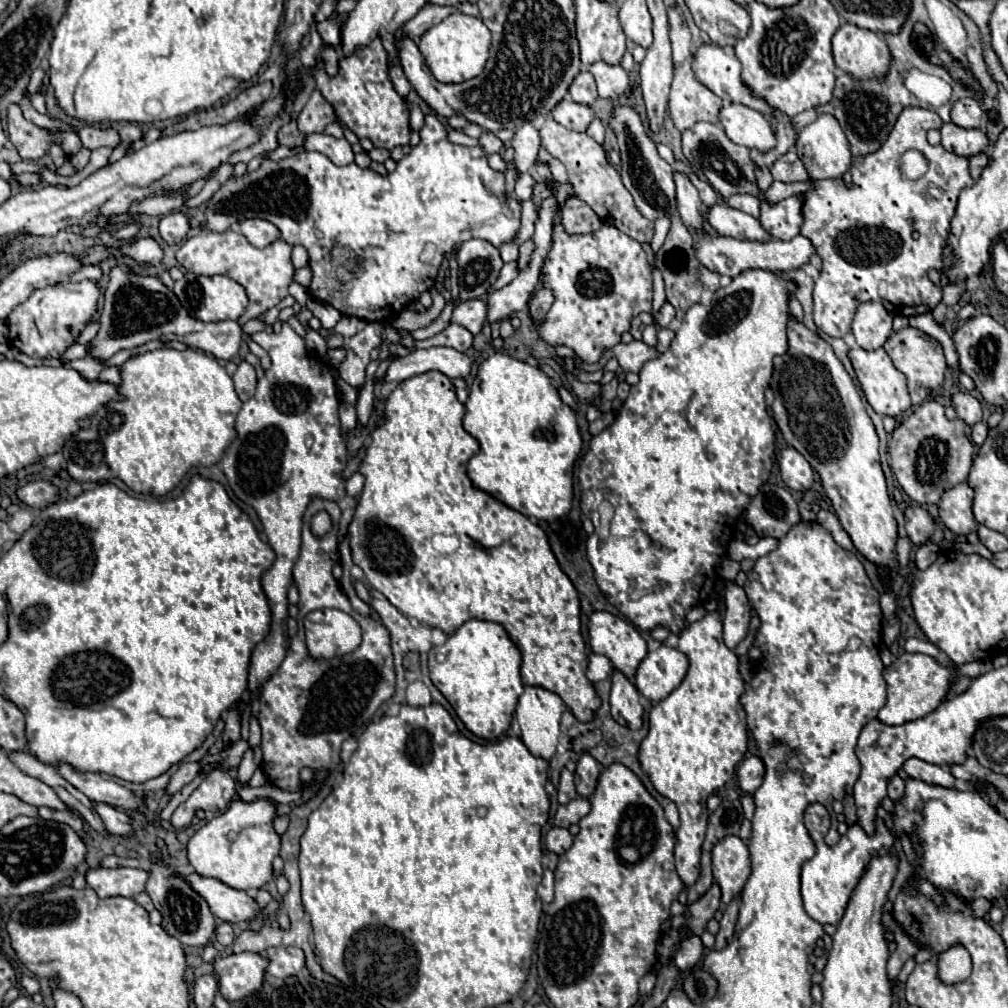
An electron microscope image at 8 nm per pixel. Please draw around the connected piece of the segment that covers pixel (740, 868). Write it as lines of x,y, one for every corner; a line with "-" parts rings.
725,837
713,847
713,877
721,887
721,901
729,905
741,895
751,875
747,845
739,837

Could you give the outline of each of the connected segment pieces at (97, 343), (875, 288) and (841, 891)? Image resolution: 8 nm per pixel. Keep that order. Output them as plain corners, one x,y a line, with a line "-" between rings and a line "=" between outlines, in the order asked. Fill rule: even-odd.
119,263
109,273
109,283
103,295
103,309
99,315
99,331
93,341
87,343
87,357
105,361
121,349
133,349
147,341
181,341
191,349
201,349
217,359
231,359
241,345
243,333
237,321
203,323
187,313
175,293
167,289
159,277
137,275
129,265
=
907,107
897,117
895,127
891,129
887,141
861,161
853,161
853,185
847,187
843,181
815,181
815,187
805,193
805,205
803,205
803,227
801,235
807,237
819,257
823,259
823,269
819,279
815,281
813,299
815,299
815,325
831,335
831,337
845,337
851,333
851,321
855,317
855,309
861,303
867,301
879,301
891,315
921,315
929,313
939,301
941,301
941,287
945,287
949,281
943,279
941,285
933,285
927,277
929,269
937,269
943,273
941,265
941,249
947,241
949,233
949,221
955,213
957,197
963,187
973,185
973,179
969,175
969,161
965,157
959,157
955,153
945,151
941,145
933,147
927,141
929,129
939,129
943,125
941,117
923,107
-
915,149
921,151
929,163
929,169
919,179
903,179
899,169
899,159
905,151
=
855,823
849,827
849,831
841,837
841,841
833,847
825,845
825,841
815,841
817,853
813,859
809,859
801,869
801,885
803,885
803,903
805,911
819,921
821,925
831,923
837,925
843,917
843,911
847,907
849,895
855,889
859,877
865,871
865,865
871,857
877,855
879,845
875,841
877,833
873,837
865,835
865,831

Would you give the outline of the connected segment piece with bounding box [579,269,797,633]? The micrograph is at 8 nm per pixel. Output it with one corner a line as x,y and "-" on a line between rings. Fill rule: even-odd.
747,269
743,273
739,273
731,285
721,287
719,291
715,291
717,301
709,307
705,305
693,305
691,309
687,309
685,317
683,317
683,325
677,331
669,351
665,351
661,357
651,359
643,365
641,373
639,373
639,383
631,387
629,397
625,399
617,419
613,425
609,425
603,433
599,433
597,437
591,439
589,443
589,451
583,455
581,465
579,465
579,485
581,485
581,511
593,521
593,525
599,529
599,503
603,497
611,497
611,499
619,499
617,507
615,507
615,515
611,519
611,535
609,539
601,541
599,539
599,531
595,529
595,533
589,537
587,541
587,557
589,563
593,565
593,573
597,579
597,585
601,587
601,591
605,593
607,601
611,605
615,605
623,615
627,615
641,631
649,631
655,625
665,625
671,629
671,633
679,633
683,629
683,617
685,613
703,603
709,593
713,591
713,583
715,583
715,561
727,551
729,545
729,537
733,531
733,525
739,517
739,513
743,511
743,507
749,503
749,499
759,491
761,483
769,477
771,473
771,457
773,457
773,429
771,429
771,419
767,415
767,405
765,405
765,389
771,381
773,375
773,357
787,353
787,321
789,321
789,295
793,295
797,289
795,281
783,279
779,273
773,271
765,271
765,269
-
633,591
641,591
643,595
639,599
631,599

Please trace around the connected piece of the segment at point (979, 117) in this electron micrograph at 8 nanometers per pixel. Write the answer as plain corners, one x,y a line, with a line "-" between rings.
973,97
957,99
953,103
953,109
951,109
951,121
955,125
959,125
959,127
975,129
975,127
983,127
985,113
983,113
983,109
979,107
979,103

